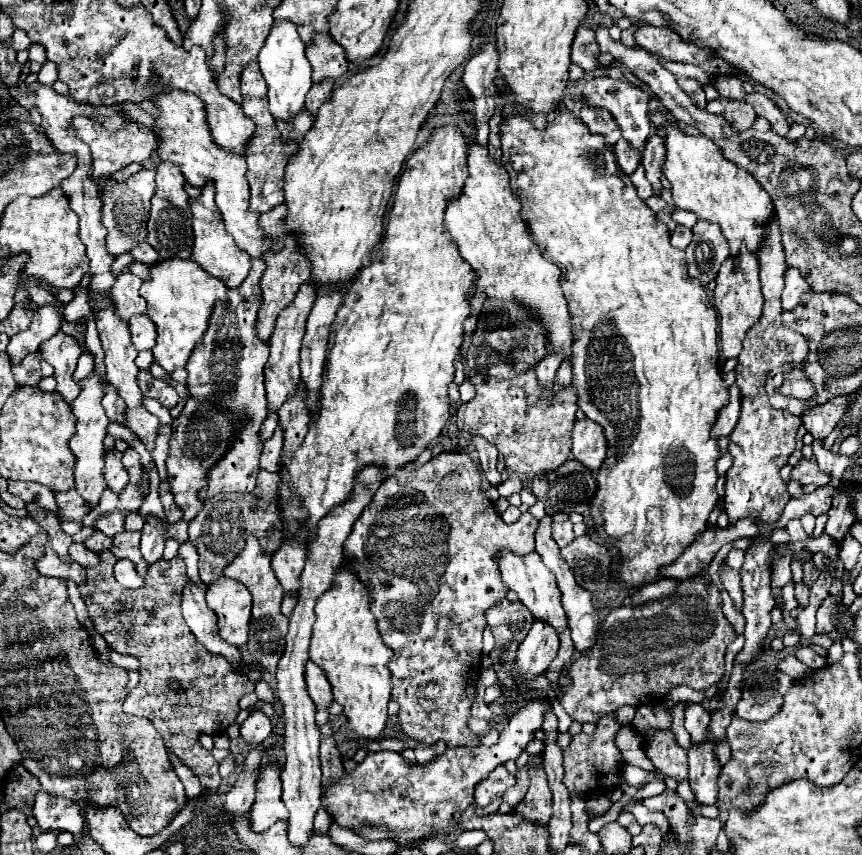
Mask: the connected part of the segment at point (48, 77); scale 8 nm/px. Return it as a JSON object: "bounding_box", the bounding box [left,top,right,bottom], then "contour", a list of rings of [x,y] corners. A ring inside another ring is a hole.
{"bounding_box":[39,60,57,86],"contour":[[[45,60],[45,62],[41,64],[41,70],[39,70],[39,82],[51,86],[55,80],[57,80],[57,66],[55,66],[53,62]]]}

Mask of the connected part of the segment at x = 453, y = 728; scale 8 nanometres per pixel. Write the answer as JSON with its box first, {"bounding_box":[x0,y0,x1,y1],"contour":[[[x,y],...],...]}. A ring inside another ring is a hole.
{"bounding_box":[343,450,537,746],"contour":[[[451,450],[451,452],[441,452],[439,456],[433,456],[427,464],[423,464],[421,468],[407,472],[405,476],[401,476],[403,482],[397,482],[397,472],[393,476],[389,476],[389,480],[385,480],[381,484],[381,488],[375,492],[375,496],[371,498],[369,506],[361,512],[361,516],[357,518],[357,522],[353,524],[353,532],[347,538],[343,550],[345,556],[353,560],[355,564],[355,572],[357,576],[371,588],[371,610],[377,618],[379,624],[379,634],[383,638],[383,642],[393,650],[393,660],[389,662],[389,670],[391,670],[391,682],[393,682],[393,690],[391,690],[391,700],[399,704],[399,724],[403,728],[403,732],[423,744],[435,744],[437,740],[445,740],[447,746],[475,746],[479,744],[477,736],[467,728],[467,718],[469,708],[473,704],[473,696],[475,696],[475,682],[477,682],[477,674],[479,674],[479,662],[481,662],[481,634],[485,628],[481,628],[481,616],[485,614],[485,610],[493,604],[497,604],[499,600],[503,600],[507,596],[507,588],[501,580],[501,572],[497,568],[497,552],[501,550],[509,550],[509,552],[517,552],[521,554],[529,554],[535,550],[535,528],[537,528],[537,518],[531,516],[529,512],[521,514],[521,517],[514,524],[505,524],[501,520],[501,516],[497,514],[495,506],[489,502],[489,498],[485,496],[485,492],[481,490],[481,470],[475,464],[475,460],[471,458],[469,450]]]}

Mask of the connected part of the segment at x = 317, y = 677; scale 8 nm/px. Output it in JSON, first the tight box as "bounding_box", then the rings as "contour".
{"bounding_box":[305,660,333,724],"contour":[[[311,660],[305,666],[305,682],[307,682],[307,690],[311,700],[317,706],[317,724],[325,724],[329,720],[329,706],[333,702],[333,692],[331,692],[331,684],[325,676],[325,672],[321,672],[321,668],[317,664],[313,664]]]}

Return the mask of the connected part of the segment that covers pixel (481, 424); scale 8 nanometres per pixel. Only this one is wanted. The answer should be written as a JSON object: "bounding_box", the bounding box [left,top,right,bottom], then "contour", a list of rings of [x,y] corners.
{"bounding_box":[457,372,577,474],"contour":[[[473,372],[471,382],[475,384],[475,398],[469,402],[463,402],[457,408],[457,426],[467,432],[477,432],[483,438],[487,438],[491,444],[497,446],[497,450],[505,456],[505,464],[509,470],[519,474],[541,474],[551,472],[553,468],[559,468],[571,454],[569,440],[571,430],[575,424],[575,412],[577,412],[577,392],[575,388],[565,388],[557,394],[551,394],[551,390],[541,390],[535,380],[535,372],[519,374],[511,380],[497,380],[489,374]]]}

